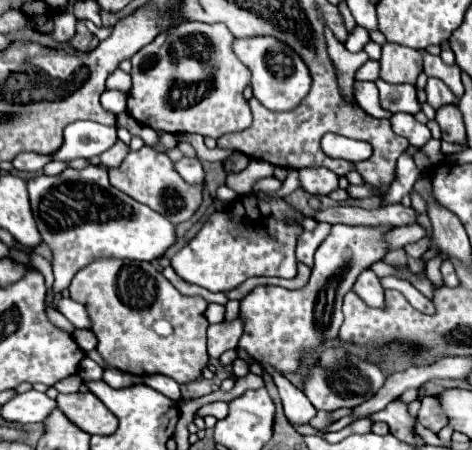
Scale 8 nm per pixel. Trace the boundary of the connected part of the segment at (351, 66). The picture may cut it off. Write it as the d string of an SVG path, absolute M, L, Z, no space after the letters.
M324 28L324 36L328 44L328 56L336 68L340 92L348 102L354 102L354 74L369 57L364 50L350 53L342 43L334 38L330 28Z

